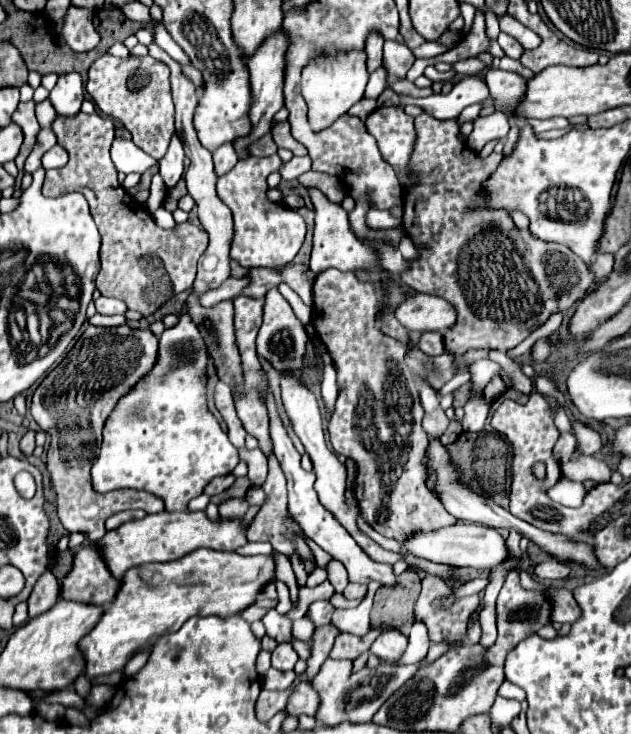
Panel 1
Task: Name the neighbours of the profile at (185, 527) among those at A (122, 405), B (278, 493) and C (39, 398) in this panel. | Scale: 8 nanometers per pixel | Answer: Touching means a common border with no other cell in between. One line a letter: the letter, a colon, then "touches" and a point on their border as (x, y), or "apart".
A: touches (175, 510)
B: touches (245, 535)
C: touches (100, 537)

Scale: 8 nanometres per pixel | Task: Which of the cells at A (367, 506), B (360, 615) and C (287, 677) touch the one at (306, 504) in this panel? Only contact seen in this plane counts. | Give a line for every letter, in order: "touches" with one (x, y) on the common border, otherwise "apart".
A: apart
B: touches (375, 580)
C: apart

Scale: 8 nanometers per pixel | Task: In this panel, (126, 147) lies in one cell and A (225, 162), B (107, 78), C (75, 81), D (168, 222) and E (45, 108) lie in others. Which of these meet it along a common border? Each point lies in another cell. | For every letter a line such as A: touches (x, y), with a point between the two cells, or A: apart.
A: apart
B: touches (143, 150)
C: apart
D: apart
E: apart

